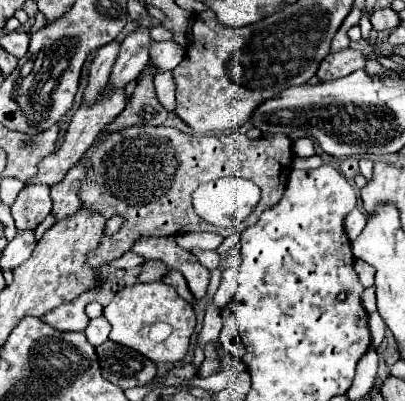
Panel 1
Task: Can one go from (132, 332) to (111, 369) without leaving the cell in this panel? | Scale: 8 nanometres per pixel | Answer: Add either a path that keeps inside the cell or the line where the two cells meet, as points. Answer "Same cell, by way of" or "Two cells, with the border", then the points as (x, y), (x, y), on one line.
Two cells, with the border (109, 340), (130, 347), (131, 349), (135, 349), (135, 351), (142, 353), (146, 358), (149, 358), (156, 364)

